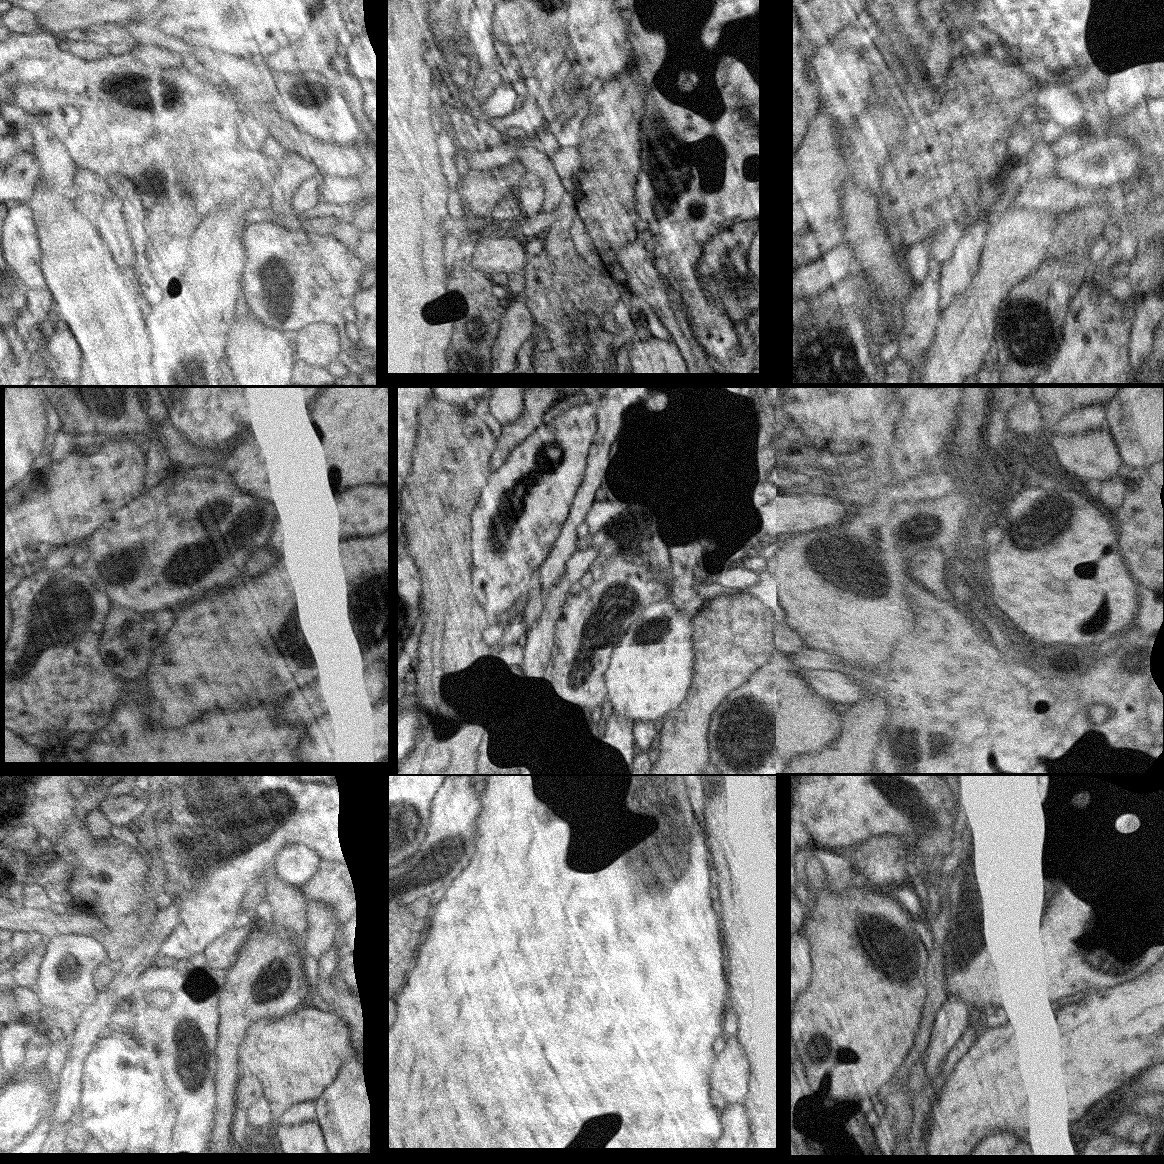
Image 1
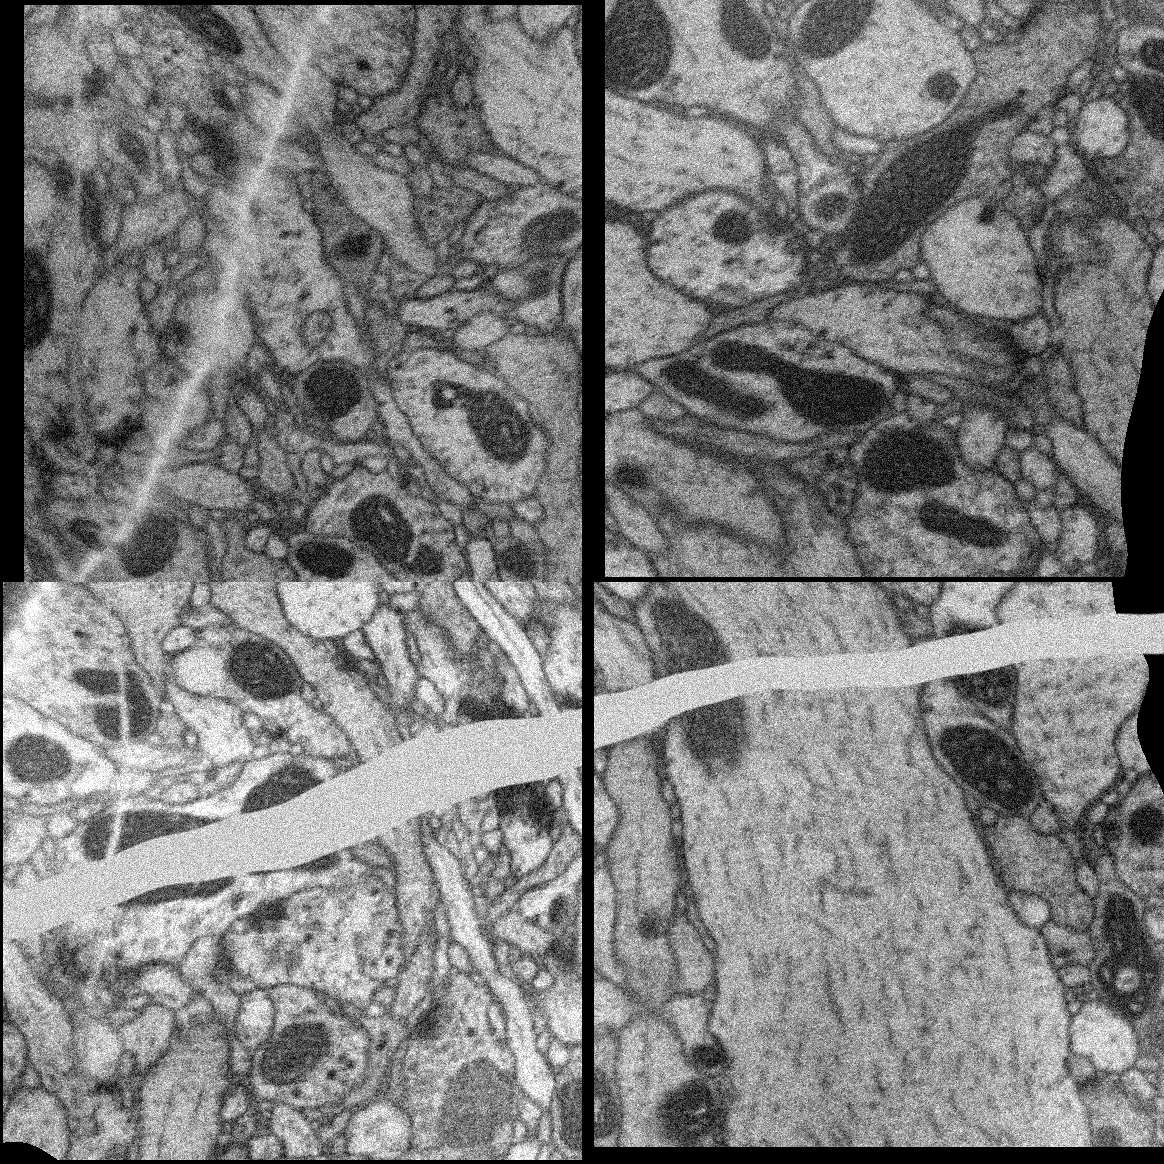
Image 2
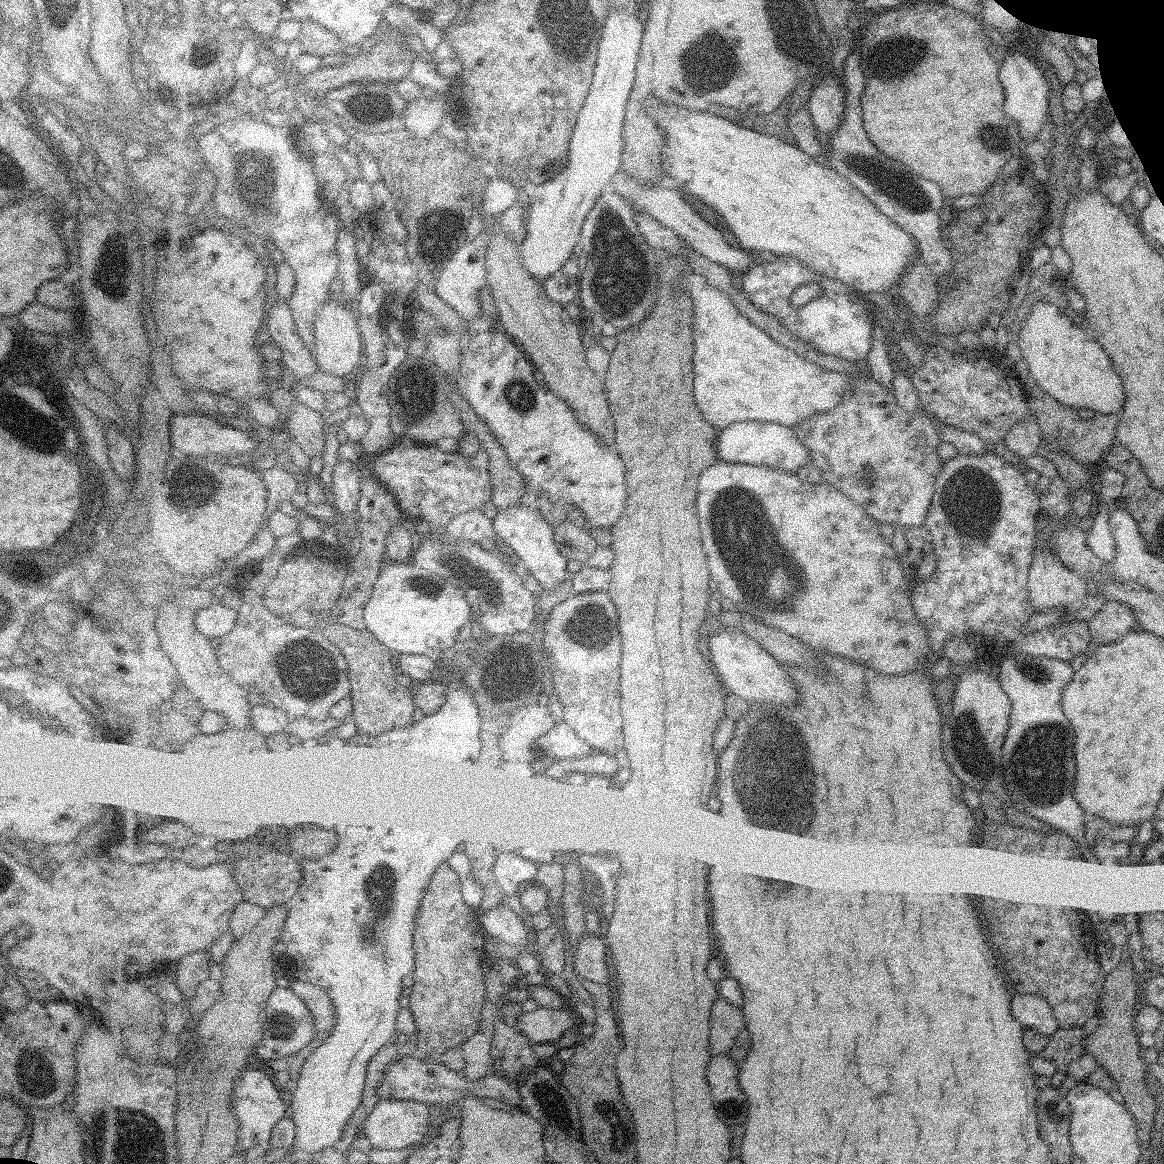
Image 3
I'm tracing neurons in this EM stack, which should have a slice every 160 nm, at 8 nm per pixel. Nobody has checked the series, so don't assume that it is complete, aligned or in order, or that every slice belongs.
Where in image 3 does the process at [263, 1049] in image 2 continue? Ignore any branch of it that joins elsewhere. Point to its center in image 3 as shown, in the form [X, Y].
[320, 1002]

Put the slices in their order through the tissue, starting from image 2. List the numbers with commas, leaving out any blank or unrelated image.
2, 1, 3

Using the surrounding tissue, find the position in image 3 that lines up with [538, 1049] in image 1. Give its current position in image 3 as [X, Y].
[877, 1019]

